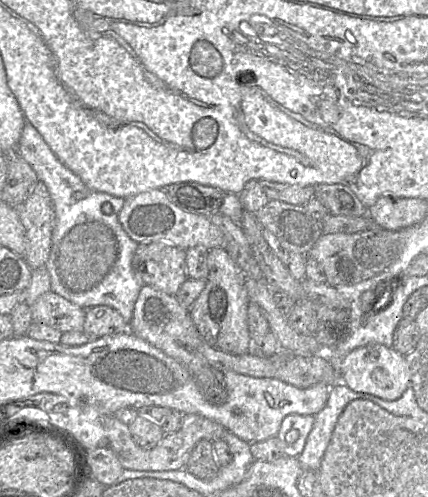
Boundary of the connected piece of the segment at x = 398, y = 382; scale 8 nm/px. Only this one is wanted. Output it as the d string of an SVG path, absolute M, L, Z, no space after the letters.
M381 344L366 345L351 351L340 363L340 381L355 392L367 393L387 401L401 397L410 386L411 371L405 356Z

